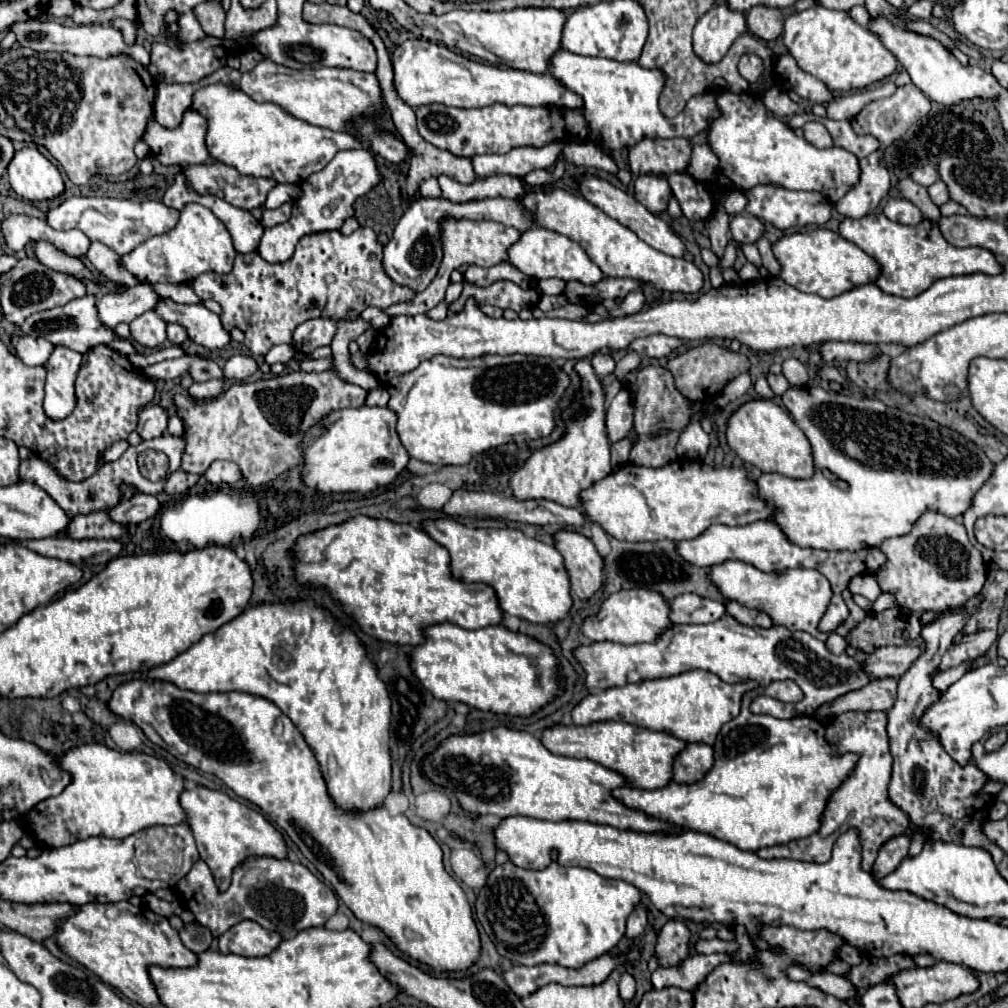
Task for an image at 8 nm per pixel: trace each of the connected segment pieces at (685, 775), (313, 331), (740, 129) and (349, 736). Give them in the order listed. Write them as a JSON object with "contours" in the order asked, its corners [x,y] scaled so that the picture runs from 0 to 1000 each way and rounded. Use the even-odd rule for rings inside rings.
{"contours":[[[[684,736],[680,744],[670,750],[668,774],[674,778],[686,778],[695,774],[699,766],[707,760],[707,742],[695,736]]],[[[311,315],[301,319],[291,329],[291,345],[301,351],[309,351],[316,343],[326,343],[334,329],[334,317],[330,315]]],[[[719,89],[709,95],[709,103],[711,103],[713,115],[703,121],[701,143],[703,143],[705,151],[713,157],[713,171],[723,175],[731,187],[739,188],[739,187],[747,187],[751,183],[775,183],[777,187],[783,187],[783,188],[814,190],[826,202],[838,192],[838,187],[842,187],[842,183],[850,183],[852,161],[844,151],[838,151],[836,147],[830,147],[830,145],[820,147],[820,149],[807,147],[799,137],[789,135],[789,131],[779,121],[775,121],[773,117],[763,113],[761,107],[757,105],[757,101],[753,97],[749,99],[749,93],[745,93],[745,91],[729,93],[725,89]]],[[[293,597],[293,599],[259,599],[259,601],[247,601],[241,609],[237,609],[233,615],[221,619],[217,625],[203,629],[197,637],[193,637],[188,645],[180,647],[178,651],[174,651],[170,657],[154,661],[146,667],[148,675],[158,675],[158,677],[170,677],[180,685],[189,685],[189,687],[199,687],[199,688],[207,688],[207,687],[243,687],[243,688],[257,688],[261,692],[269,692],[269,696],[287,710],[287,714],[295,720],[295,724],[301,728],[305,740],[309,742],[309,746],[314,752],[316,764],[322,772],[324,778],[324,788],[326,792],[332,796],[334,802],[338,802],[340,806],[364,806],[370,802],[376,802],[384,788],[388,786],[388,750],[386,750],[386,714],[388,714],[388,696],[384,690],[384,683],[382,679],[374,673],[374,665],[370,663],[370,657],[362,651],[362,643],[356,637],[356,633],[344,623],[338,629],[330,629],[330,613],[324,605],[314,603],[311,597]],[[273,679],[273,688],[275,690],[265,690],[265,681]]]]}

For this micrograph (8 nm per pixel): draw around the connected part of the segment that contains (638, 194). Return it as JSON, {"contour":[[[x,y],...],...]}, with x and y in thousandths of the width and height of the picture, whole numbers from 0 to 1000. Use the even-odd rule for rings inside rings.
{"contour":[[[640,173],[640,175],[634,175],[630,179],[630,196],[648,212],[654,212],[658,208],[662,208],[662,202],[664,202],[664,196],[666,196],[666,185],[660,177],[652,177],[650,173]]]}

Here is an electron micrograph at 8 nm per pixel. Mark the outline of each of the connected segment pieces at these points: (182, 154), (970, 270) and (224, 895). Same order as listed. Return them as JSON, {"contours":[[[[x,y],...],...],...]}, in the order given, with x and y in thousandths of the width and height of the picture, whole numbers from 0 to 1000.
{"contours":[[[[191,109],[182,113],[176,127],[164,127],[150,115],[142,141],[148,145],[150,155],[164,165],[201,163],[209,157],[203,147],[203,127],[203,117]]],[[[862,212],[854,218],[842,218],[838,216],[832,222],[832,232],[850,242],[858,252],[868,256],[874,270],[868,278],[868,282],[886,294],[906,296],[914,292],[918,286],[922,286],[928,278],[939,276],[939,274],[953,274],[953,272],[989,272],[993,270],[993,264],[989,262],[987,254],[977,246],[945,246],[938,240],[934,234],[930,220],[916,218],[910,224],[898,224],[892,220],[884,220],[878,216],[878,212]]],[[[247,849],[231,863],[229,879],[223,885],[215,885],[209,873],[209,863],[197,853],[188,867],[174,879],[178,893],[182,887],[182,901],[191,905],[193,913],[209,923],[215,931],[241,911],[259,917],[263,923],[277,925],[281,931],[291,931],[295,925],[311,919],[320,919],[334,903],[334,891],[330,883],[309,867],[299,855],[277,853],[269,849]]]]}

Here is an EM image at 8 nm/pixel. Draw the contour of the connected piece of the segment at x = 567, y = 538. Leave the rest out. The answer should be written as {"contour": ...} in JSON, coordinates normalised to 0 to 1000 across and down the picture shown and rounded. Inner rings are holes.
{"contour":[[[555,524],[549,528],[549,542],[559,552],[559,562],[563,565],[568,591],[582,595],[598,581],[598,554],[592,550],[588,538],[582,532]]]}

